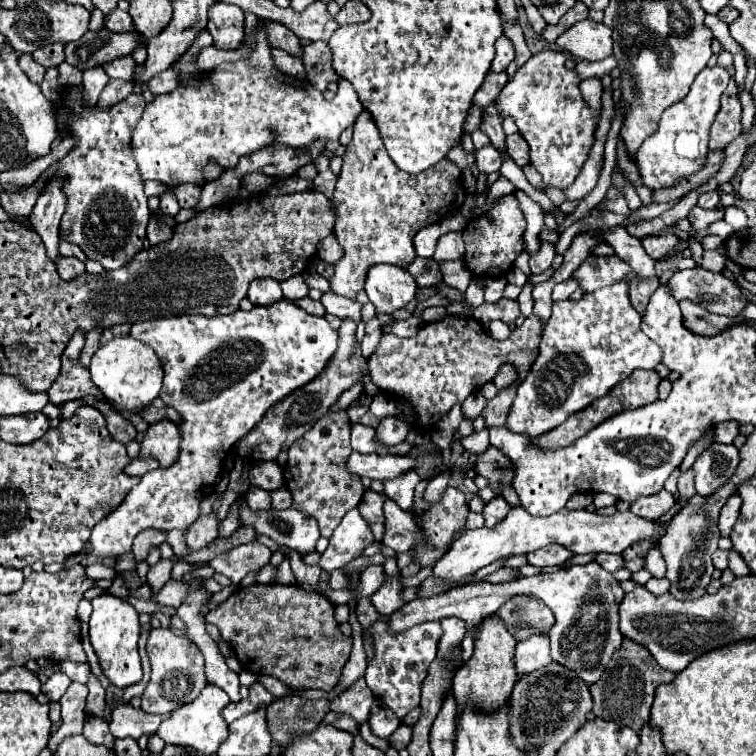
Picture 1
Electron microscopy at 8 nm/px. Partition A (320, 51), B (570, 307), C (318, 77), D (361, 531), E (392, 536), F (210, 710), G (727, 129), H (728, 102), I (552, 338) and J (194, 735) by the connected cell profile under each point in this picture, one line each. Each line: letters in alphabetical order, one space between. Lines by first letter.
A C
B I
D
E
F J
G H

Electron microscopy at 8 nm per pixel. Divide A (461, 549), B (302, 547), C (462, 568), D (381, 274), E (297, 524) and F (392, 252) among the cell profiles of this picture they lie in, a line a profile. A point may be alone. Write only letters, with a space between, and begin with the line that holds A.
A C
B E
D
F

